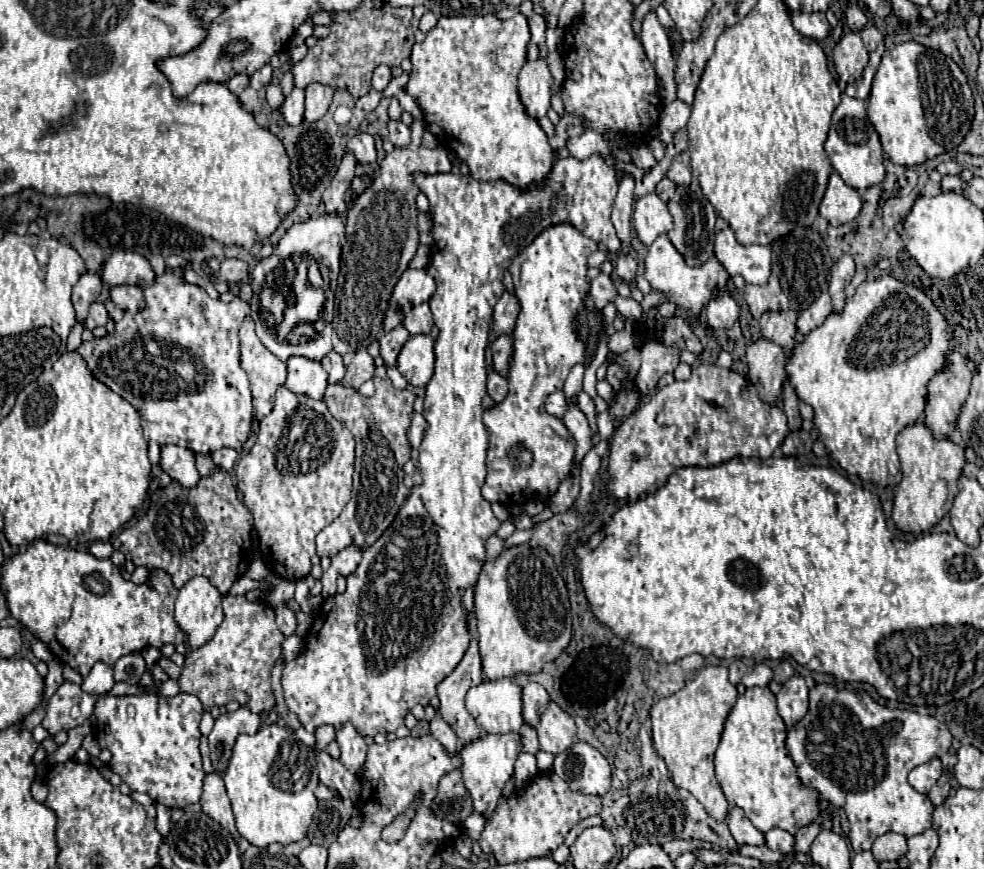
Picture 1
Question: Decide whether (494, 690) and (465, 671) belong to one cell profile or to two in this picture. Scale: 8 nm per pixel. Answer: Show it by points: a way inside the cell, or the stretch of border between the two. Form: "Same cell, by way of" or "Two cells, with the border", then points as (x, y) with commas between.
Two cells, with the border (483, 733), (483, 730), (477, 725), (477, 722), (466, 708), (466, 696), (473, 687), (480, 685), (484, 680)

